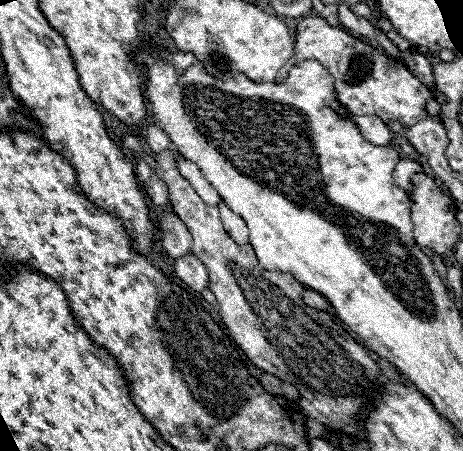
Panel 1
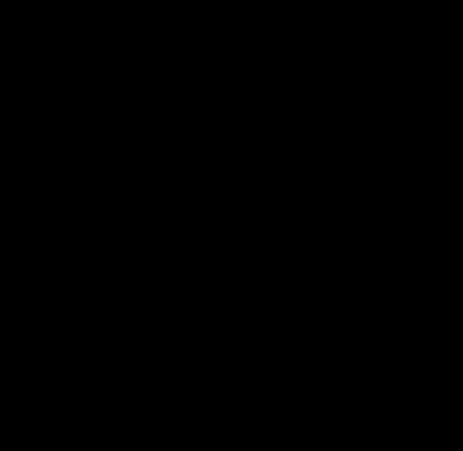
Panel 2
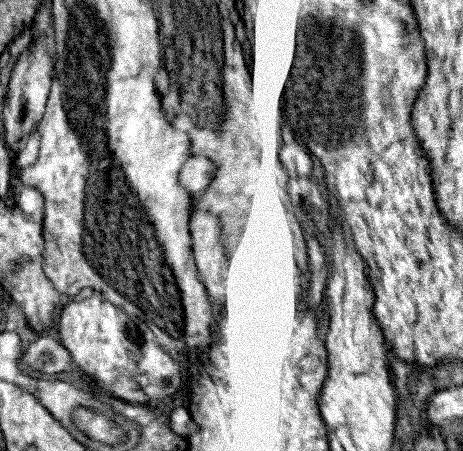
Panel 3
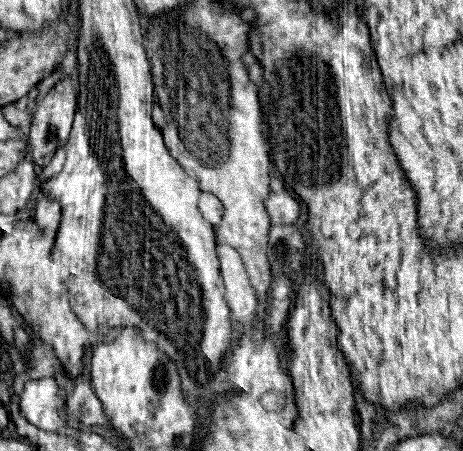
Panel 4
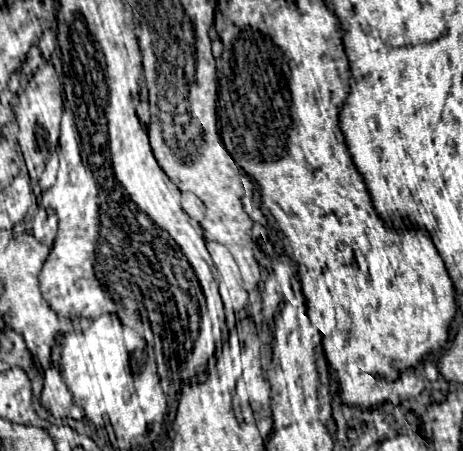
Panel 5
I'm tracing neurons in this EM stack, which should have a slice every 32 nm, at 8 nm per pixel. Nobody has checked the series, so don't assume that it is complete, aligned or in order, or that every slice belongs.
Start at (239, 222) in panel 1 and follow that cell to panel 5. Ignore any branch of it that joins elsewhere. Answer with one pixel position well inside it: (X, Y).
(193, 205)

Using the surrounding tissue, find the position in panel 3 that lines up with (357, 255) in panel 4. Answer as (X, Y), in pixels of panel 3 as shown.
(382, 224)

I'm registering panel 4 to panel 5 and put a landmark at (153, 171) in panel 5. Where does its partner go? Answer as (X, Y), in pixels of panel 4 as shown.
(169, 169)

